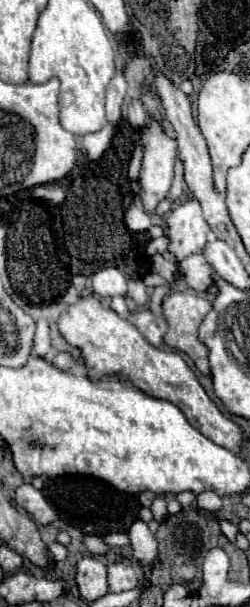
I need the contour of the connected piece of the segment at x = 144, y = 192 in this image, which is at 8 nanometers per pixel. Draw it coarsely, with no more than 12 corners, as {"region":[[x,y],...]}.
{"region":[[153,117],[141,131],[139,195],[153,215],[169,193],[179,149]]}

